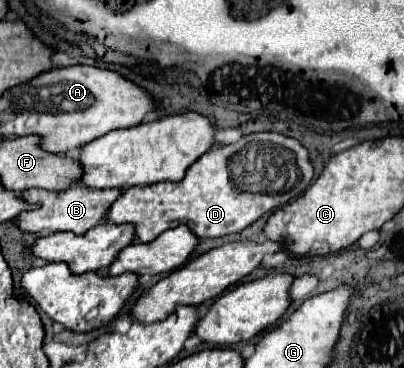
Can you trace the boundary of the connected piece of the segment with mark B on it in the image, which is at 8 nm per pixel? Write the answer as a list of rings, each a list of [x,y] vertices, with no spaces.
[[[75,185],[71,189],[65,191],[47,191],[47,189],[27,189],[23,193],[23,199],[27,203],[35,203],[39,205],[33,211],[25,211],[17,217],[19,227],[23,231],[35,233],[35,235],[45,235],[45,233],[55,233],[55,231],[71,231],[77,235],[87,233],[91,227],[99,225],[107,213],[109,207],[113,205],[113,201],[121,195],[121,189],[91,189],[85,185]]]

